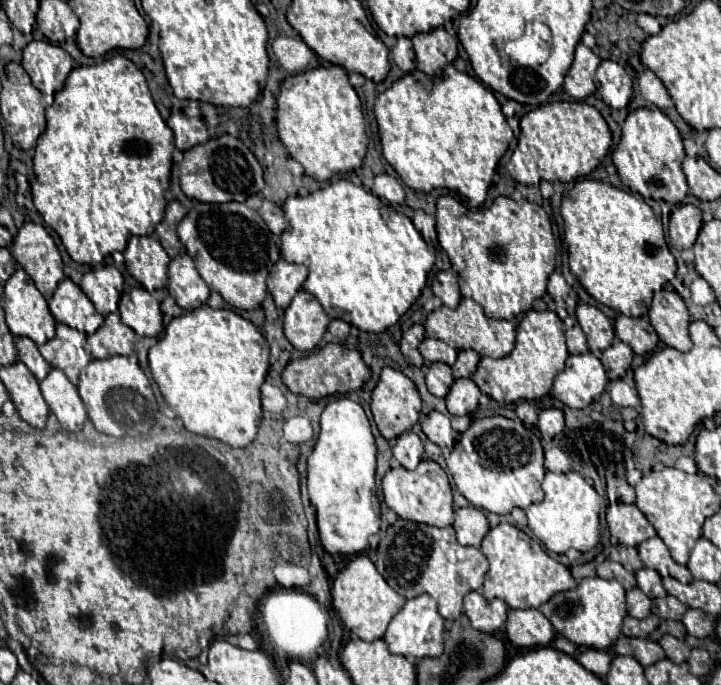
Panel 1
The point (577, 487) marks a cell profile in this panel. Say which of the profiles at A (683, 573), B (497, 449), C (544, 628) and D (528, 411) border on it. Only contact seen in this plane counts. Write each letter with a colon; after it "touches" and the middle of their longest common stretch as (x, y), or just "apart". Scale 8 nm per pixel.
A: apart
B: touches (542, 498)
C: apart
D: apart

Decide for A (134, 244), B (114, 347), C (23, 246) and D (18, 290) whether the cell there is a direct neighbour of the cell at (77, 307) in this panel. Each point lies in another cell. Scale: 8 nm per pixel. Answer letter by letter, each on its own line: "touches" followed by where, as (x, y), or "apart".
A: apart
B: touches (101, 325)
C: touches (56, 288)
D: touches (50, 312)

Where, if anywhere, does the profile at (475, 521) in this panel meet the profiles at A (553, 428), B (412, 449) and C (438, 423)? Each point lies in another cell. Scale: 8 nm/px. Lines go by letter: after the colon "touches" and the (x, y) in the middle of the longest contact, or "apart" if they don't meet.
A: apart
B: apart
C: apart

